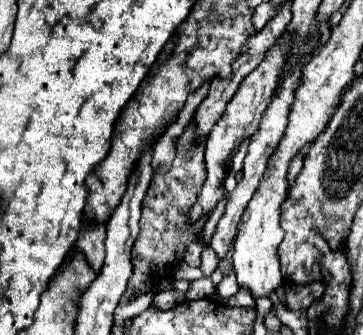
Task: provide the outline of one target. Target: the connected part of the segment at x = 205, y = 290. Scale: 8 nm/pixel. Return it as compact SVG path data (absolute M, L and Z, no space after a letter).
M201 278L201 280L193 280L191 288L187 290L187 300L199 300L199 298L211 298L215 292L215 286L211 282L211 278Z

